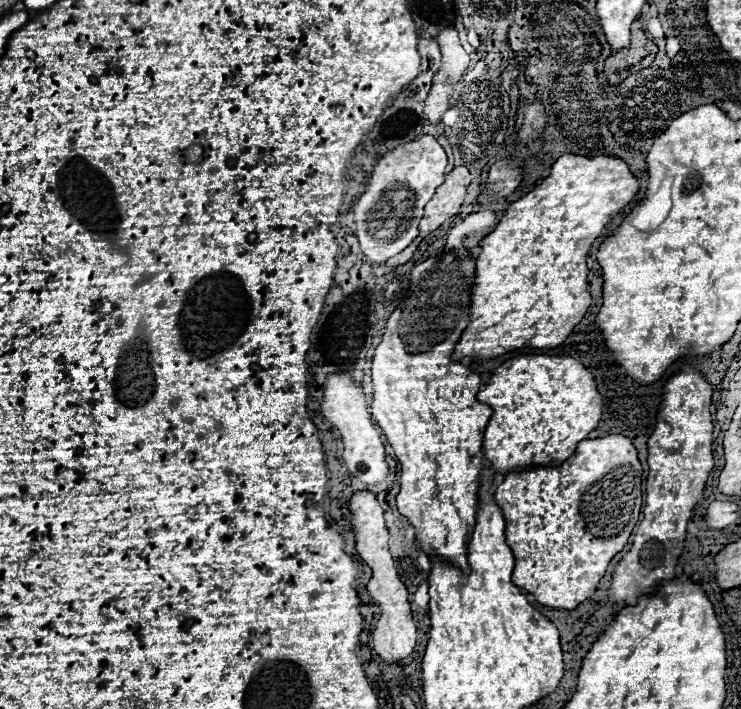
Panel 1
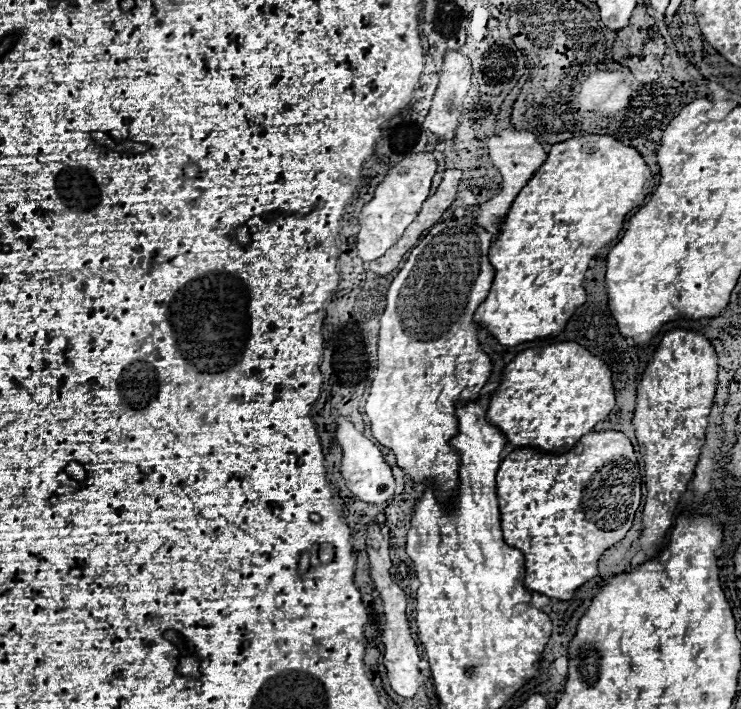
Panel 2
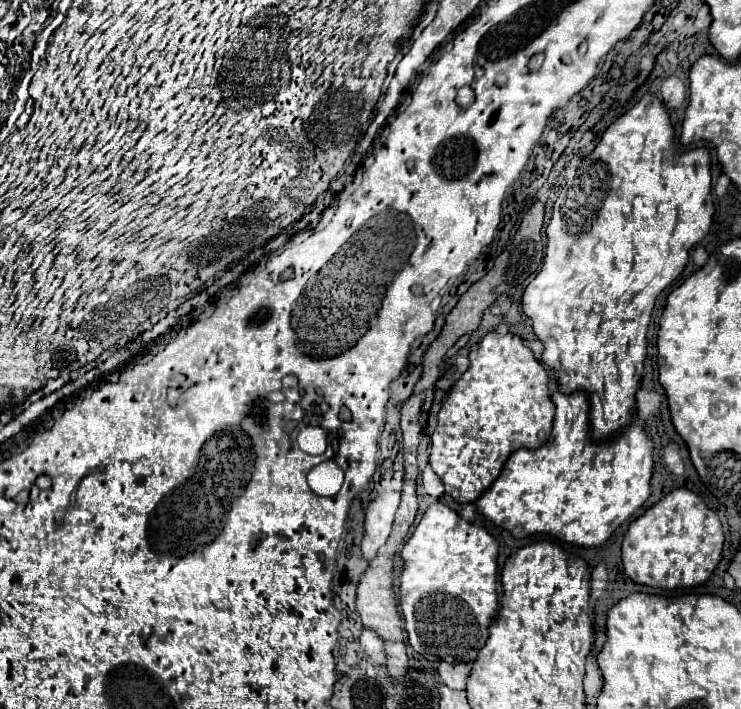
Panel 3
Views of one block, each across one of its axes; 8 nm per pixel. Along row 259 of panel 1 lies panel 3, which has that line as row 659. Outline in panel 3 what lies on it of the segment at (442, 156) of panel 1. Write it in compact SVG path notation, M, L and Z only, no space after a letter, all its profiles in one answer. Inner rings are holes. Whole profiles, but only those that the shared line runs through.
M362 628L360 644L362 644L368 660L374 662L376 666L382 666L382 662L388 662L388 656L386 656L386 650L384 650L384 640L378 634L374 634L374 630Z

